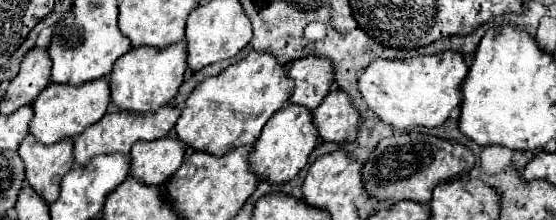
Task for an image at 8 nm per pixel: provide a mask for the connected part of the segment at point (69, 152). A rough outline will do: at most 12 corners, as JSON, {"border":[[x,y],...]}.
{"border":[[27,134],[17,152],[47,202],[75,166],[73,140],[45,146]]}

